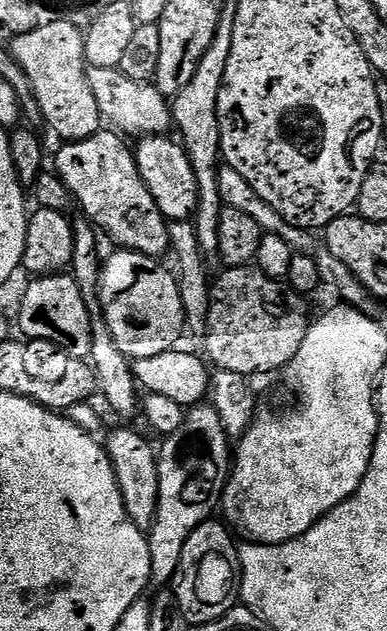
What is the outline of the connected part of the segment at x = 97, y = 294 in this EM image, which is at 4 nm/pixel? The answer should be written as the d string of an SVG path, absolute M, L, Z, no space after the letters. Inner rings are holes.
M83 214L72 219L72 233L75 234L75 254L71 265L71 274L79 286L80 294L83 296L84 305L87 306L89 321L92 324L92 350L90 352L91 364L98 378L100 393L104 396L110 408L123 419L131 422L141 412L141 396L139 385L131 370L132 363L129 358L119 350L110 327L107 326L106 314L103 310L101 298L101 270L103 262L99 258L97 248L97 230L93 222ZM78 216L78 217L77 217ZM97 235L97 236L96 236ZM139 393L139 396L137 394Z

